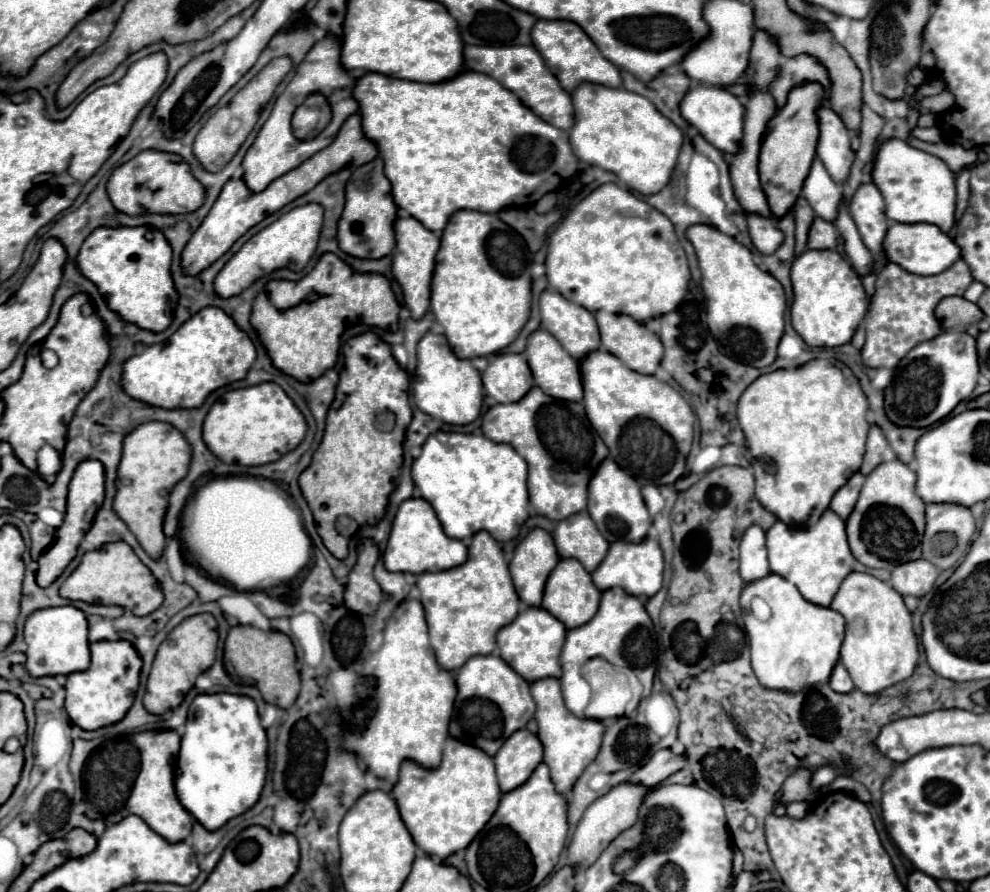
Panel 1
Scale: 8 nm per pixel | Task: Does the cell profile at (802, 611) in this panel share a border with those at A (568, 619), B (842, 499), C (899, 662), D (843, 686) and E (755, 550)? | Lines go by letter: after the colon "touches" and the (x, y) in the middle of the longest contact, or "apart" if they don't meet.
A: apart
B: apart
C: touches (844, 631)
D: touches (832, 671)
E: touches (759, 578)

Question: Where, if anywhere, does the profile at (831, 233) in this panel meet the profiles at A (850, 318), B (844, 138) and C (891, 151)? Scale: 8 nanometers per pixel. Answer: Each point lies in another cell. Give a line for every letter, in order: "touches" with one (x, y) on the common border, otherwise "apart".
A: touches (823, 249)
B: apart
C: apart

